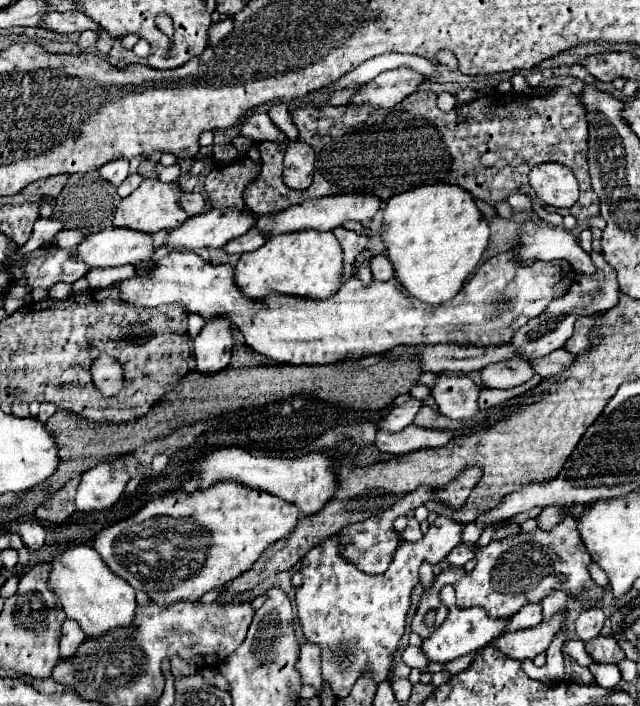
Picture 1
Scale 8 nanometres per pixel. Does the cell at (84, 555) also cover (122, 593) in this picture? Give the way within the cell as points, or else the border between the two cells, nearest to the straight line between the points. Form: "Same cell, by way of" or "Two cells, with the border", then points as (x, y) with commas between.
Same cell, by way of (102, 578)

